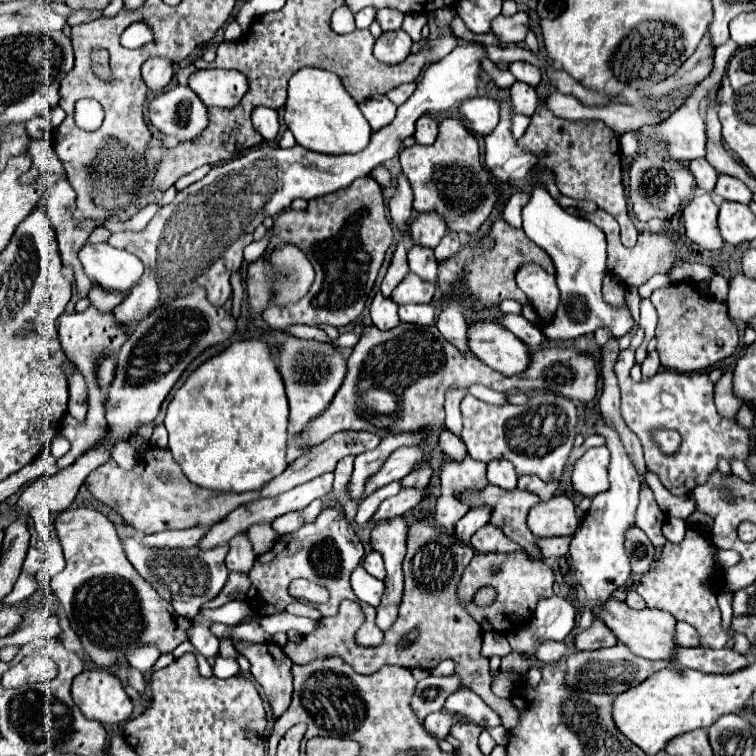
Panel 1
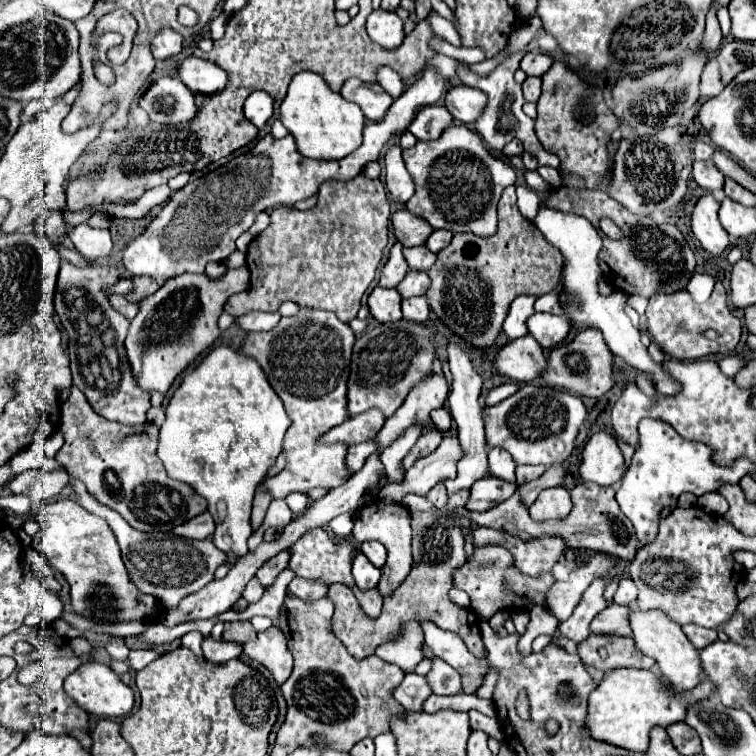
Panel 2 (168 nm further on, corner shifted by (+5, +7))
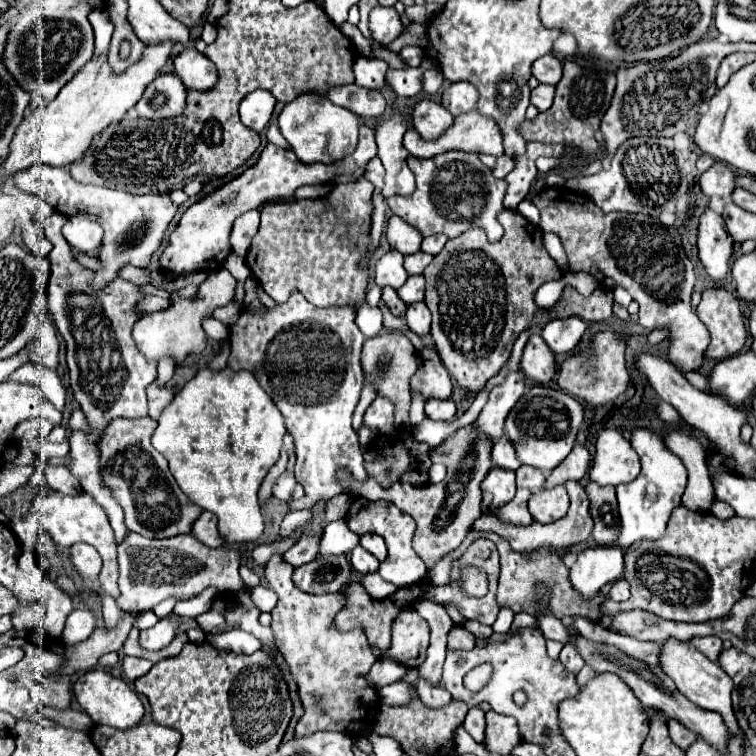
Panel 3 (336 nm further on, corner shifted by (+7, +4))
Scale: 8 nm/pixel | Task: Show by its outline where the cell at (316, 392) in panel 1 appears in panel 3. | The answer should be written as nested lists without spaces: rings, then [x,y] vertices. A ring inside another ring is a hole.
[[[293,291],[289,301],[275,309],[265,309],[251,317],[241,315],[229,327],[229,367],[255,375],[285,417],[285,427],[295,439],[295,479],[305,487],[305,497],[289,501],[291,511],[311,509],[317,501],[345,493],[335,477],[339,467],[349,469],[357,481],[369,477],[363,467],[357,433],[351,425],[365,381],[361,369],[363,341],[365,335],[355,325],[353,305],[319,309],[303,299],[299,291]]]

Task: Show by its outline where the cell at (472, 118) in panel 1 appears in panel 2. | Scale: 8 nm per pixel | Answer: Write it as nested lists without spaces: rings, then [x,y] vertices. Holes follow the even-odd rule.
[[[465,84],[449,88],[449,92],[445,94],[445,108],[455,120],[463,124],[473,124],[483,114],[485,106],[487,94]]]

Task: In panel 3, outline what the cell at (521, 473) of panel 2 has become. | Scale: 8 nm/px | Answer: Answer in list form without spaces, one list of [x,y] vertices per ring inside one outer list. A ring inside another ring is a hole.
[[[521,465],[517,469],[517,487],[527,487],[531,491],[539,491],[545,485],[545,473],[537,467]]]

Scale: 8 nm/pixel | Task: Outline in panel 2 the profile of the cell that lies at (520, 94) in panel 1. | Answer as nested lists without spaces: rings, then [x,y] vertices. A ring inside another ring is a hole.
[[[527,78],[523,84],[523,96],[527,102],[537,102],[541,96],[541,78]]]

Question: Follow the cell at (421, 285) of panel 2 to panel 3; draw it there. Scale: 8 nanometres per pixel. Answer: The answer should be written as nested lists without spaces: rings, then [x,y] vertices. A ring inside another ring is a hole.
[[[411,275],[403,287],[397,289],[399,297],[409,305],[409,303],[417,303],[423,301],[423,293],[425,293],[425,277],[423,275]]]

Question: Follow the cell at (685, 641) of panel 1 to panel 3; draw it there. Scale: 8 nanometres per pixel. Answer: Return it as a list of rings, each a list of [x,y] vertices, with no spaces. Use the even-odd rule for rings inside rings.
[[[697,637],[691,639],[691,645],[711,661],[717,661],[723,651],[723,641],[719,637]]]

